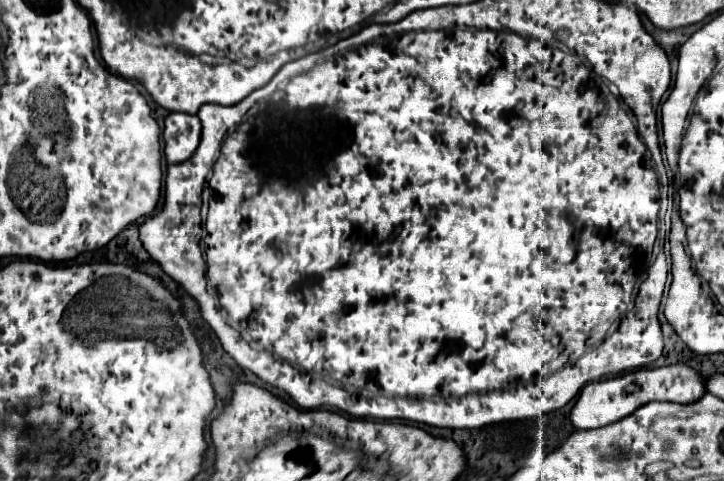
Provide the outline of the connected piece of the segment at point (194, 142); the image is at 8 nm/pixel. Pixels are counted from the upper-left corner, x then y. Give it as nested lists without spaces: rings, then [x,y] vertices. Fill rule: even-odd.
[[[181,112],[169,114],[165,118],[165,156],[169,164],[181,164],[193,156],[201,138],[201,122],[197,116],[187,116]]]

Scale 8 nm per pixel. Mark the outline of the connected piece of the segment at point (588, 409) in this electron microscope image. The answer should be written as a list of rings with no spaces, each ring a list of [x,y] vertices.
[[[675,364],[675,366],[663,366],[663,368],[643,368],[643,370],[635,370],[635,372],[627,372],[623,376],[617,378],[609,378],[609,380],[601,380],[601,382],[591,382],[587,384],[573,410],[571,410],[571,424],[577,430],[589,430],[589,428],[601,428],[607,426],[611,422],[617,422],[625,416],[629,416],[633,410],[637,410],[639,406],[647,404],[647,402],[655,402],[655,400],[667,400],[667,402],[695,402],[697,398],[701,398],[703,394],[703,380],[701,376],[685,366],[685,364]]]

